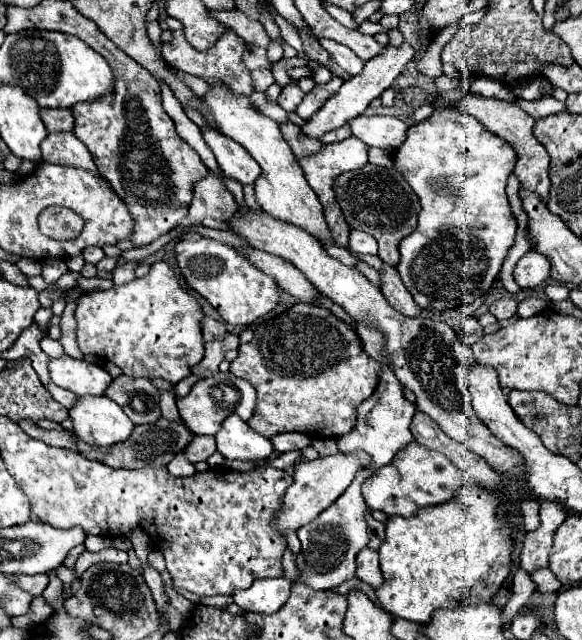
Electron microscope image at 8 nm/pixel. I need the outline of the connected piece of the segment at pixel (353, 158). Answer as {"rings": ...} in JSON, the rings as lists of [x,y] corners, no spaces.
{"rings":[[[348,137],[348,139],[340,141],[340,143],[326,145],[320,153],[316,153],[316,155],[312,155],[312,157],[298,159],[298,163],[300,163],[300,167],[302,167],[304,175],[306,175],[308,185],[314,189],[314,193],[316,193],[318,199],[320,199],[320,203],[324,205],[324,211],[326,211],[324,215],[326,215],[326,221],[328,221],[328,225],[330,225],[332,237],[334,237],[334,241],[336,241],[340,247],[346,247],[346,245],[348,245],[350,227],[348,227],[348,223],[344,221],[342,211],[340,211],[340,207],[338,207],[338,203],[336,203],[336,197],[334,197],[334,191],[332,191],[334,175],[338,177],[340,173],[354,171],[354,169],[366,165],[366,161],[368,161],[368,147],[366,147],[360,139],[356,139],[356,137]]]}

